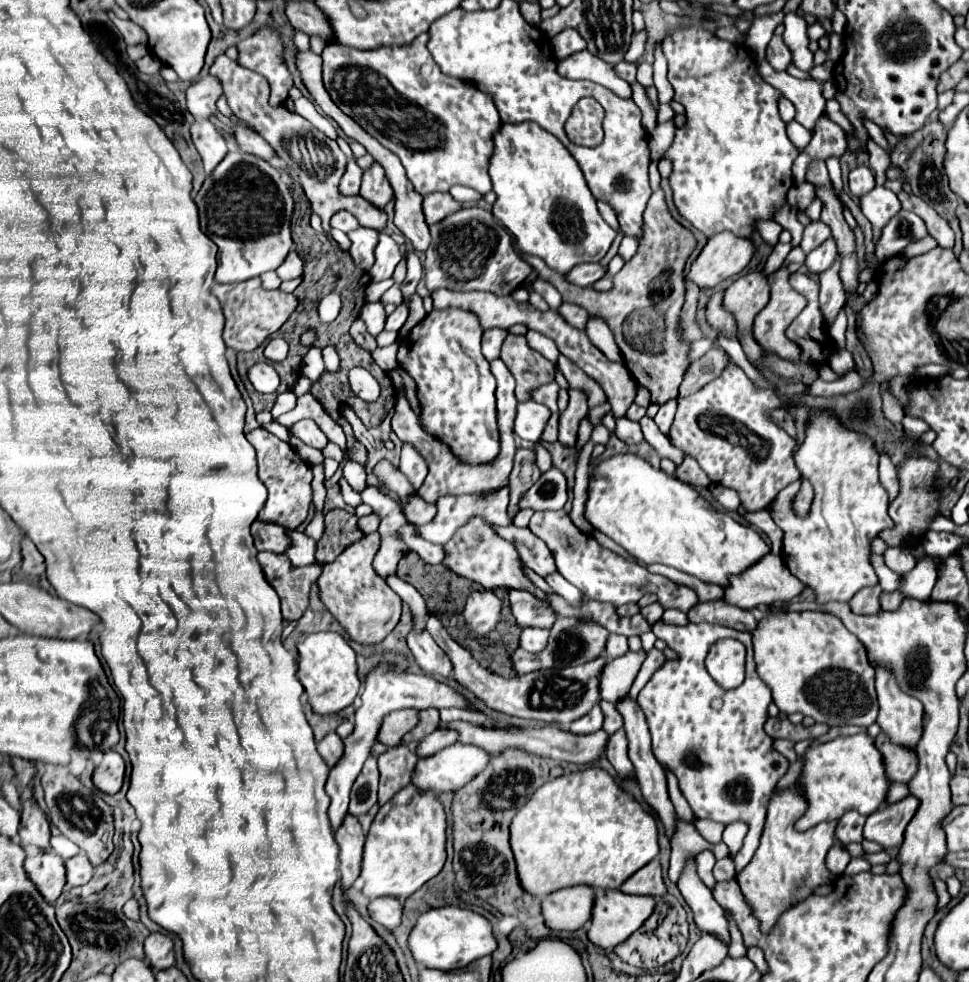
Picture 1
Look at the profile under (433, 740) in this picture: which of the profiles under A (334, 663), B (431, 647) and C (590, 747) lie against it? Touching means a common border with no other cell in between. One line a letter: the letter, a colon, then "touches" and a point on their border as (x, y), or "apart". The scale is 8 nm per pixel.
A: apart
B: apart
C: touches (451, 729)

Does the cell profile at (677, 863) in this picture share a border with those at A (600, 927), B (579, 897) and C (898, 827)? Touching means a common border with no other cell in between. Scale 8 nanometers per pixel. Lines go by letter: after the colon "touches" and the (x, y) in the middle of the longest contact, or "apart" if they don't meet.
A: apart
B: apart
C: apart

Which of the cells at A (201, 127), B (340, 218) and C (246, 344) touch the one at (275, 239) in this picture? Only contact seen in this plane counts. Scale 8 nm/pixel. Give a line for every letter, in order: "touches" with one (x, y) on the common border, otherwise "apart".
A: touches (220, 161)
B: apart
C: touches (238, 281)

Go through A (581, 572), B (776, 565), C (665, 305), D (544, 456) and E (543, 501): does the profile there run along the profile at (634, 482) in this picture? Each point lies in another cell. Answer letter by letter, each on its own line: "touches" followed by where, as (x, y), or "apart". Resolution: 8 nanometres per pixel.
A: touches (640, 563)
B: touches (746, 569)
C: apart
D: apart
E: apart

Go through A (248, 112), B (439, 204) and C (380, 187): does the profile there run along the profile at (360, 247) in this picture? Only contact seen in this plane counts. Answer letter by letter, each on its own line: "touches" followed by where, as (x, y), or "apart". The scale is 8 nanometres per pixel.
A: touches (370, 228)
B: apart
C: apart

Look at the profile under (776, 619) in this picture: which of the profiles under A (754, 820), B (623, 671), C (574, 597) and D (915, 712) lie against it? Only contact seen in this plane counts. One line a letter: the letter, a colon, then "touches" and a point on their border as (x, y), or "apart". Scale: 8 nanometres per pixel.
A: touches (759, 675)
B: apart
C: apart
D: touches (876, 694)

